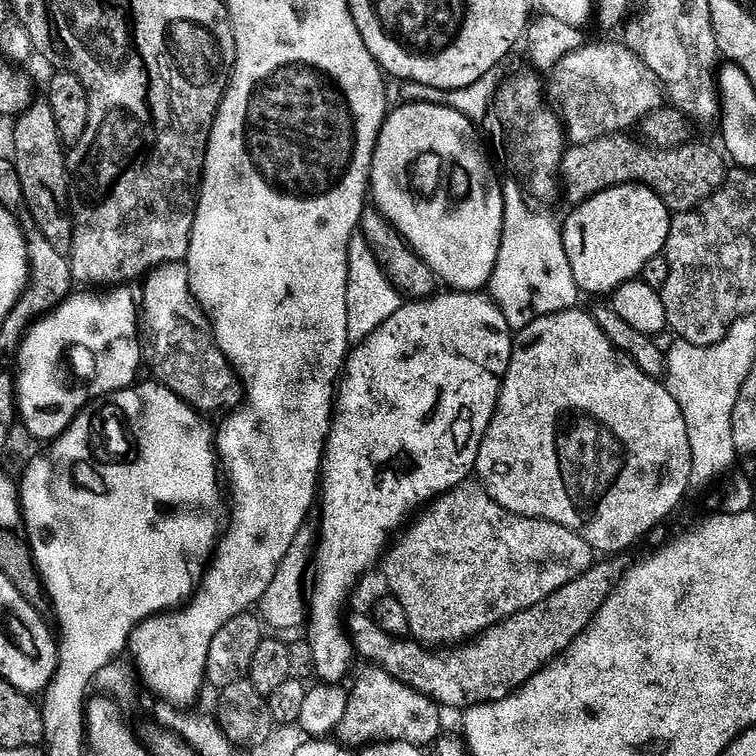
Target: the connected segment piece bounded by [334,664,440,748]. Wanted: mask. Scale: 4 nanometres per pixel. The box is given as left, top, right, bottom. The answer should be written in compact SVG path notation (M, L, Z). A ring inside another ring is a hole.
M363 665L363 670L359 674L353 688L350 688L347 695L347 708L344 712L339 726L334 731L335 739L345 747L358 748L367 747L376 739L376 724L386 724L387 728L394 730L411 730L412 733L420 734L424 730L425 724L432 726L439 725L440 706L437 701L429 699L428 696L412 688L406 688L404 683L400 683L384 668L377 668L375 665ZM372 680L372 686L368 682Z

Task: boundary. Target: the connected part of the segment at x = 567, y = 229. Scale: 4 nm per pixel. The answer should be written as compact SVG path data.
M644 182L605 186L575 205L563 221L563 234L578 287L588 292L588 289L598 290L610 284L624 286L636 278L631 276L638 275L648 260L665 251L672 225L667 207L669 205L655 187Z

